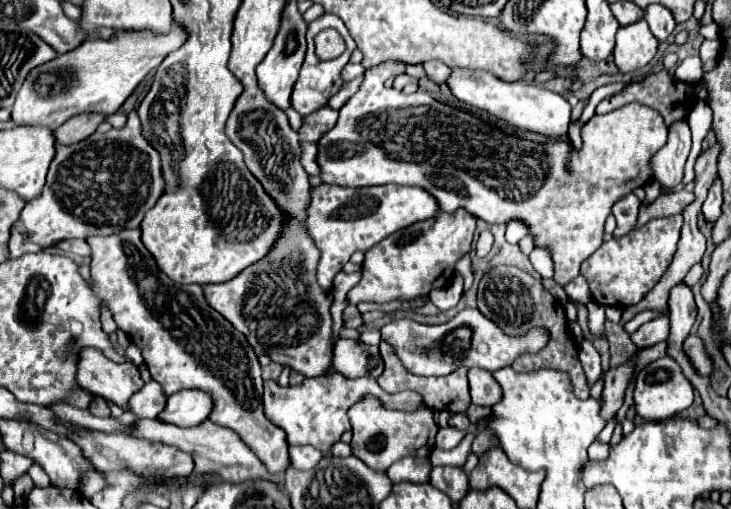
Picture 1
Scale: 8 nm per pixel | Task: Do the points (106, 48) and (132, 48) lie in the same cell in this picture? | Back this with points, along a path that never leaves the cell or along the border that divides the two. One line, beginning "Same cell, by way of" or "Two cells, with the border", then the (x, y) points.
Same cell, by way of (119, 48)

